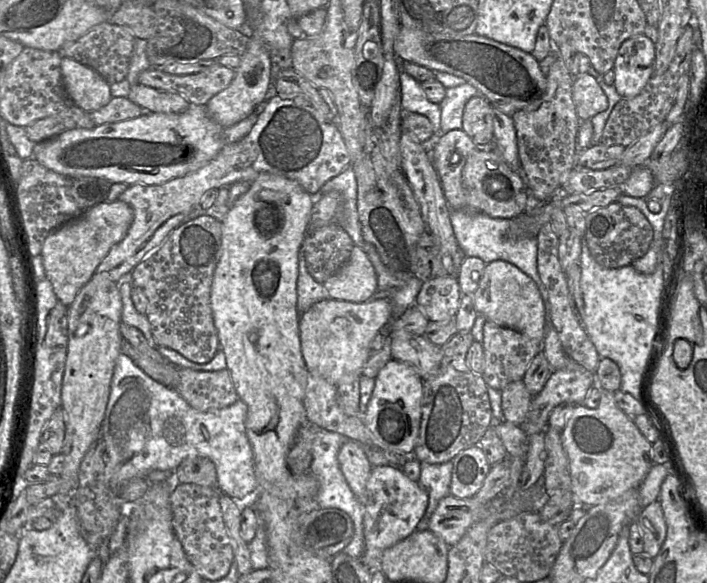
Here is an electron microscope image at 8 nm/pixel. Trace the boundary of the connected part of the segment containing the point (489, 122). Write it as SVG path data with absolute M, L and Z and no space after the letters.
M473 96L466 103L461 128L482 150L495 149L494 107L483 96Z

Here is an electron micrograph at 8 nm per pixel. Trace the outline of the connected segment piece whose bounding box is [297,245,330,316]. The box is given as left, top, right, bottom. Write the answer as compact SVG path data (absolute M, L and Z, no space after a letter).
M303 245L298 256L297 311L301 316L316 302L327 300L330 296L324 286L308 272Z

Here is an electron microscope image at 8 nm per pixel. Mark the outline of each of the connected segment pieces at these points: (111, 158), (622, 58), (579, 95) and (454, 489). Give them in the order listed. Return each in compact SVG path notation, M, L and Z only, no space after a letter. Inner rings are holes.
M191 104L181 113L151 113L92 129L65 130L56 137L36 143L32 158L42 166L73 177L102 178L127 185L159 185L194 172L225 146L224 127L207 113L206 106Z
M645 34L625 40L618 51L614 86L622 98L638 95L653 75L656 44Z
M584 73L573 80L573 100L581 121L607 109L608 100L596 77Z
M481 446L464 449L452 459L452 464L450 495L459 499L476 496L491 468Z

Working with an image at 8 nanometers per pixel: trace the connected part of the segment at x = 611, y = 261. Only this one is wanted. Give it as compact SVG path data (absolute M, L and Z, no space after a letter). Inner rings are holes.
M614 202L607 207L590 212L586 217L585 240L595 261L605 268L620 268L632 265L644 256L654 238L654 230L642 214L633 206Z

